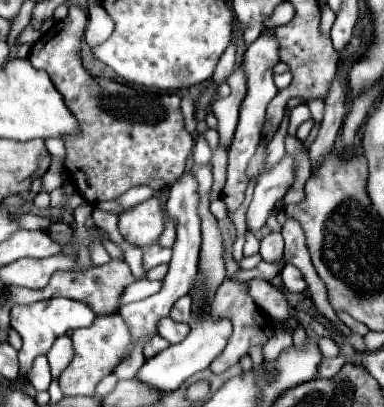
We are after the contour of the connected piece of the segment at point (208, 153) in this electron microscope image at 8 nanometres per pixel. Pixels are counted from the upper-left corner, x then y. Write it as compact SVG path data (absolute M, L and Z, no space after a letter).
M204 133L198 135L198 141L196 141L196 147L194 147L194 161L196 163L208 163L212 159L212 149L204 137Z

